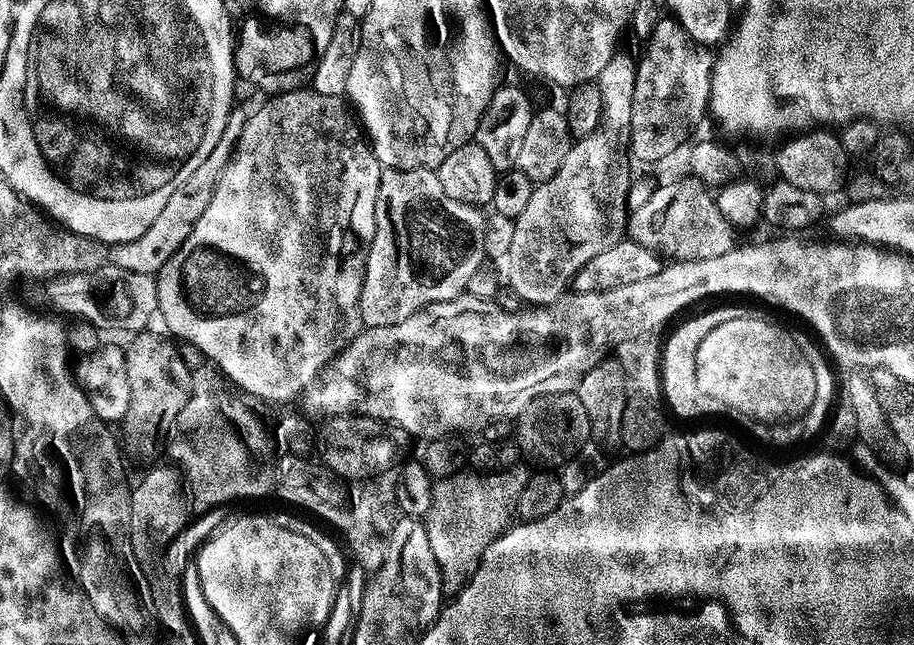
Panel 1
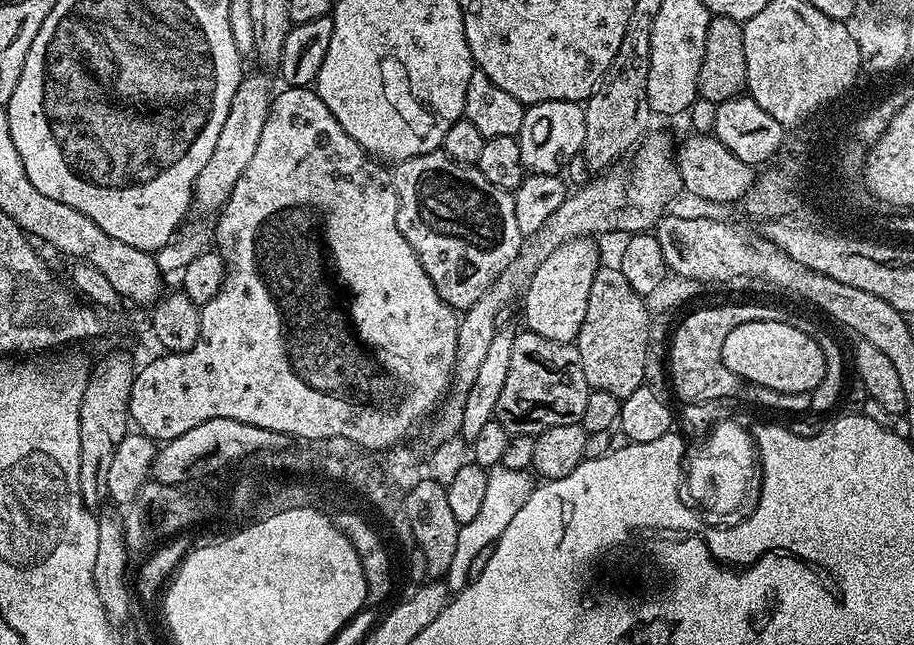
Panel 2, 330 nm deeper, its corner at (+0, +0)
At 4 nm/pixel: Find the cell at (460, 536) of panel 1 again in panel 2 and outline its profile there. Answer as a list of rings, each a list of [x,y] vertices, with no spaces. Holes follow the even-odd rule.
[[[503,466],[487,469],[486,495],[482,501],[482,507],[478,510],[478,515],[470,522],[460,526],[458,530],[458,547],[454,549],[454,562],[450,562],[450,570],[446,577],[449,593],[461,592],[468,585],[470,565],[474,563],[474,558],[485,546],[495,544],[502,530],[510,526],[514,514],[522,510],[526,498],[530,498],[534,487],[534,476],[528,470],[510,470]]]

